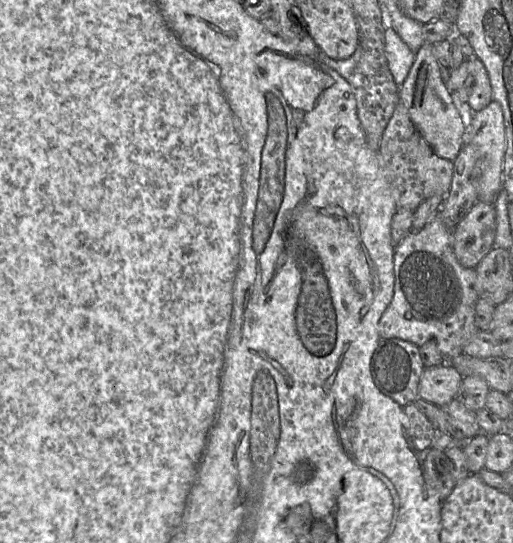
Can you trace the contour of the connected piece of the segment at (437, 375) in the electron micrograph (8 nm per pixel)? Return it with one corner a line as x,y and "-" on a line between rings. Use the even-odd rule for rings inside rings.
448,363
424,368
418,397
436,406
445,406
456,398
462,380
463,376

